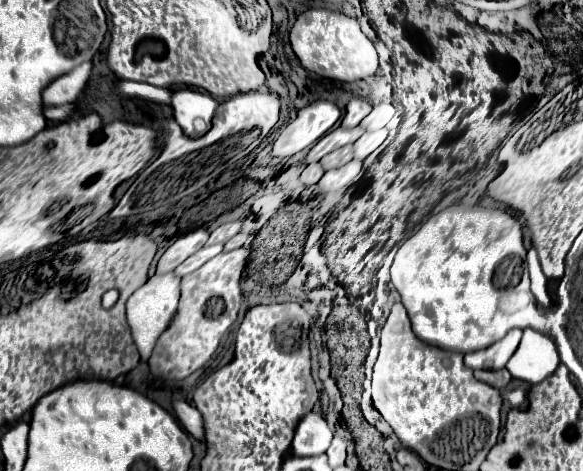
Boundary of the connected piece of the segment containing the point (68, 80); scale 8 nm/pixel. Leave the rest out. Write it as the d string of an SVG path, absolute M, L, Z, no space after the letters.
M91 62L81 64L75 68L75 72L69 72L67 76L61 76L57 82L51 82L43 90L43 104L47 108L59 108L67 102L81 96L81 90L85 88L91 74Z

